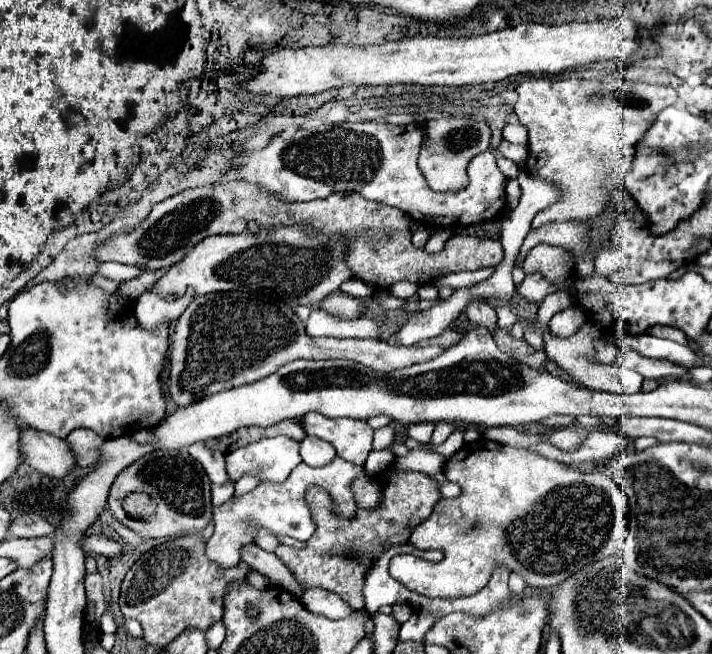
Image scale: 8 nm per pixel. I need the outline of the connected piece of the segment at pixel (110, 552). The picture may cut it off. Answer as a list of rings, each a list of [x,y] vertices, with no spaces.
[[[102,534],[98,536],[84,536],[80,540],[80,546],[88,554],[104,554],[104,556],[118,556],[122,552],[122,546]]]

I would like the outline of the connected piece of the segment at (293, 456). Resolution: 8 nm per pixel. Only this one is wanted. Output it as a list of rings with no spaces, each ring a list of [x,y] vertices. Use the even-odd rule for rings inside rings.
[[[288,436],[264,438],[262,442],[254,442],[254,444],[238,448],[234,452],[228,452],[226,454],[226,470],[234,482],[238,478],[242,478],[244,474],[258,476],[260,482],[284,482],[290,476],[290,472],[294,470],[294,466],[302,462],[298,448],[300,448],[300,444],[296,440],[290,440]]]

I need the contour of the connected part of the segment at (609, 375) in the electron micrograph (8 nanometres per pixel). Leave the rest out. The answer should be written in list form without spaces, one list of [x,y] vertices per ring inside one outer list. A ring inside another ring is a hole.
[[[586,322],[576,334],[568,336],[568,338],[558,338],[552,336],[550,330],[544,332],[544,342],[546,342],[546,354],[550,360],[554,360],[558,366],[562,366],[564,370],[568,370],[580,384],[598,384],[598,386],[588,386],[592,390],[604,390],[604,392],[620,392],[620,394],[638,394],[642,392],[642,380],[640,374],[634,374],[632,370],[626,368],[618,368],[614,364],[598,364],[592,360],[592,352],[594,352],[594,338],[600,336],[600,330],[596,328],[596,324]]]

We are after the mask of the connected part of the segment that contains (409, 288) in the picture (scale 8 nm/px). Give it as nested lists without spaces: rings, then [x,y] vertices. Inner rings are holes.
[[[402,281],[402,282],[398,282],[396,284],[394,284],[390,289],[390,293],[391,295],[398,297],[398,298],[402,298],[402,299],[406,299],[409,298],[413,295],[415,295],[421,285],[416,284],[416,283],[412,283],[412,282],[408,282],[408,281]]]

